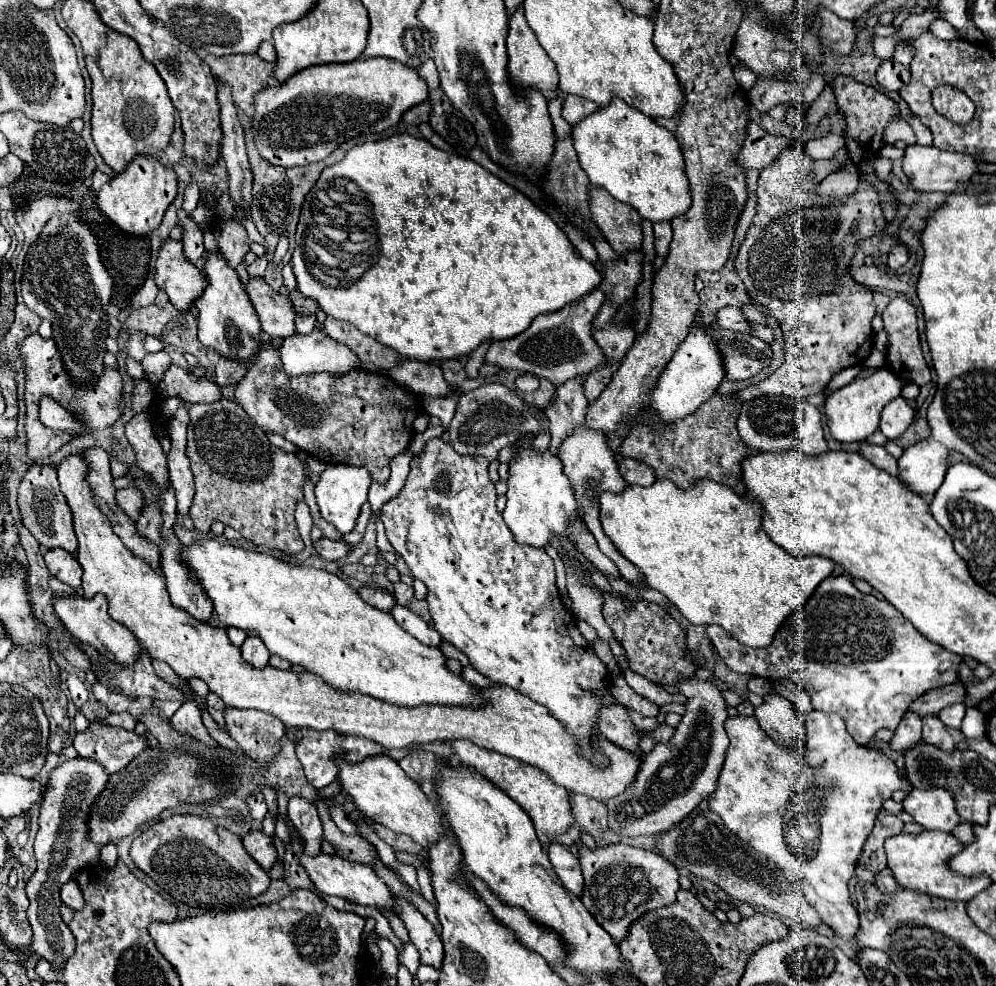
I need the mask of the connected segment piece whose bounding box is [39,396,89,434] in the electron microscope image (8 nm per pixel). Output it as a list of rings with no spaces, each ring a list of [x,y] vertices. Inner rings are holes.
[[[43,396],[41,402],[41,422],[53,430],[63,430],[71,434],[87,434],[87,426],[81,424],[69,408],[63,408],[53,396]]]

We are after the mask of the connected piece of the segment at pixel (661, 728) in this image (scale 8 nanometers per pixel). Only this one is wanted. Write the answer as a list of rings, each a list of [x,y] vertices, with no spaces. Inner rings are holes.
[[[661,724],[654,731],[647,732],[647,734],[651,734],[651,736],[655,738],[656,742],[665,743],[670,740],[674,732],[675,732],[674,727]]]

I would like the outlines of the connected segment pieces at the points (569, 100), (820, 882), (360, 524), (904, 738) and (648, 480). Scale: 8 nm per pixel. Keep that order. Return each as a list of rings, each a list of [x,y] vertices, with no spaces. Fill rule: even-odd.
[[[567,94],[565,96],[565,104],[563,104],[563,118],[575,126],[579,120],[587,118],[589,114],[593,114],[599,106],[591,100],[585,100],[581,96],[573,96],[573,94]]]
[[[813,710],[805,716],[807,724],[807,758],[805,762],[791,750],[777,746],[757,724],[753,716],[735,716],[725,722],[729,734],[729,748],[725,752],[725,762],[719,774],[717,790],[709,796],[709,808],[719,814],[727,828],[739,834],[741,840],[751,844],[759,854],[773,860],[791,884],[797,884],[805,892],[809,902],[815,906],[823,922],[829,924],[841,940],[857,942],[859,916],[853,904],[849,904],[849,880],[853,876],[855,864],[861,856],[863,842],[871,834],[875,824],[875,814],[895,790],[911,792],[911,784],[897,772],[897,766],[885,756],[877,754],[867,746],[859,746],[839,716]]]
[[[365,502],[363,508],[361,508],[361,514],[359,514],[359,518],[357,518],[355,528],[353,528],[349,534],[345,534],[343,540],[333,542],[333,540],[329,540],[329,538],[321,538],[321,540],[317,540],[317,542],[313,544],[313,550],[315,550],[321,558],[325,558],[325,560],[339,560],[339,558],[343,558],[355,544],[361,542],[363,532],[365,532],[365,526],[367,526],[367,522],[369,522],[369,514],[373,514],[373,512],[371,512],[369,502]]]
[[[905,712],[903,720],[895,728],[895,736],[889,742],[891,750],[897,754],[907,752],[907,748],[913,748],[921,740],[921,720],[913,712]]]
[[[621,458],[619,460],[619,474],[627,484],[639,484],[639,486],[649,486],[655,482],[655,474],[647,464],[641,464],[631,458]]]

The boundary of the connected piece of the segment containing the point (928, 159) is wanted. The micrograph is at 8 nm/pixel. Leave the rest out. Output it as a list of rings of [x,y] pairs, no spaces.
[[[907,146],[903,158],[903,170],[909,176],[911,184],[923,192],[945,192],[951,194],[969,184],[971,176],[977,174],[977,162],[973,156],[959,152],[943,152],[935,146]]]

